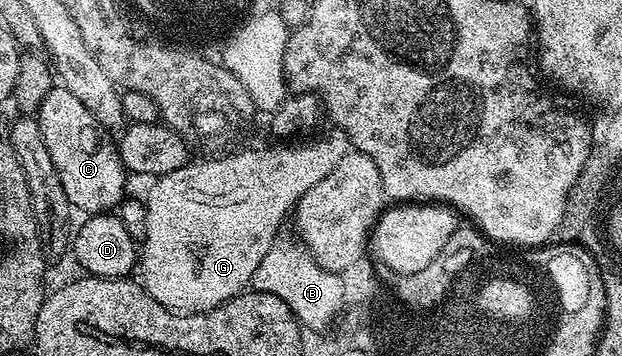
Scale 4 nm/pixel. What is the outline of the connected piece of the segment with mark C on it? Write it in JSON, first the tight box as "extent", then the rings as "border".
{"extent":[39,86,127,214],"border":[[[55,86],[43,98],[39,109],[39,123],[43,142],[47,142],[47,151],[51,154],[51,162],[55,162],[55,170],[59,170],[59,182],[63,182],[63,190],[67,194],[70,205],[84,214],[105,214],[113,208],[121,199],[127,196],[127,173],[121,165],[121,154],[118,145],[110,133],[102,126],[95,114],[83,106],[78,98],[71,94],[63,86]]]}

